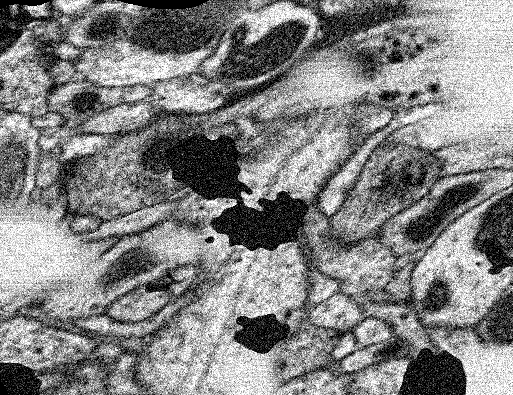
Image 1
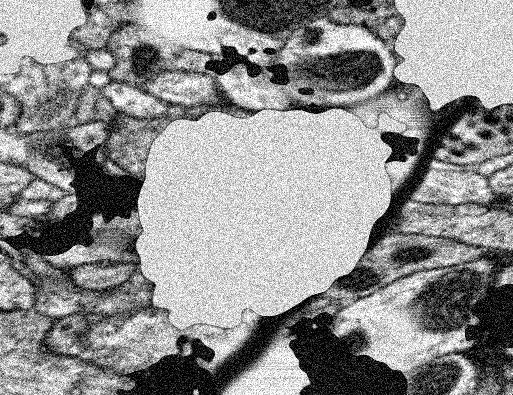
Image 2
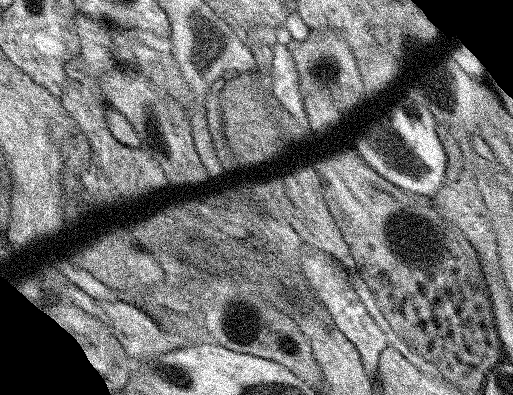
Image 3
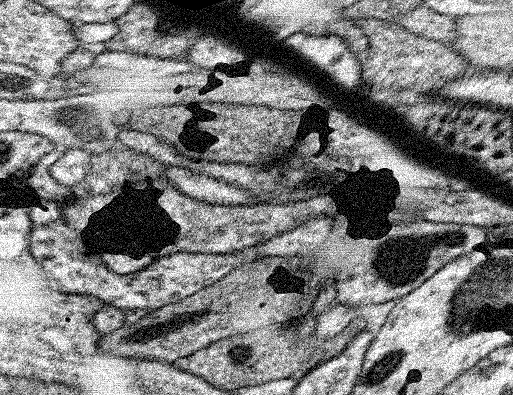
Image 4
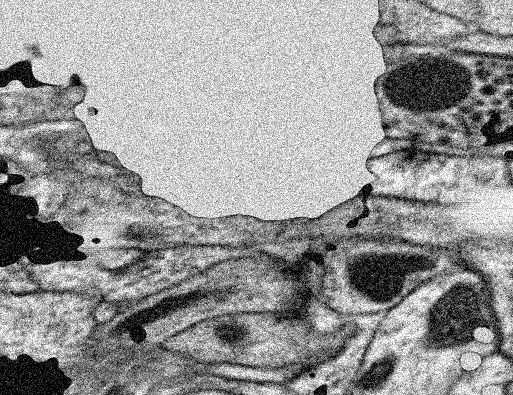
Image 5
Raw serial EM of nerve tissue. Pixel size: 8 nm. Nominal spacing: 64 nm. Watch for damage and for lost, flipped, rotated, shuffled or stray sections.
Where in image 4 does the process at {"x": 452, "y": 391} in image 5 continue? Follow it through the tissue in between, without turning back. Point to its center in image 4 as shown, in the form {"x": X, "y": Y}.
{"x": 493, "y": 378}

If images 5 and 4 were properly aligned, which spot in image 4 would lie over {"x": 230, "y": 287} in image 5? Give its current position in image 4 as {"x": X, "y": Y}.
{"x": 241, "y": 301}

